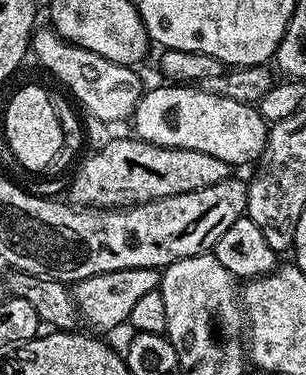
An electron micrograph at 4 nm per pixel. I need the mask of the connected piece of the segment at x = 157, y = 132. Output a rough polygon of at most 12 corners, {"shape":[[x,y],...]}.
{"shape":[[202,86],[148,87],[138,139],[254,165],[269,125],[256,105]]}

